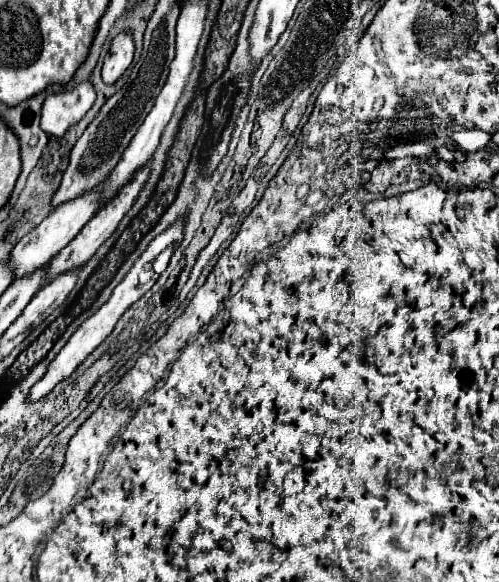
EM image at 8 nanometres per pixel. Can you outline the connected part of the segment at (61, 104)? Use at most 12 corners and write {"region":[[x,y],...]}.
{"region":[[82,82],[44,100],[40,128],[64,136],[94,104]]}

